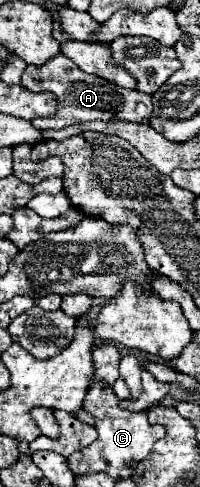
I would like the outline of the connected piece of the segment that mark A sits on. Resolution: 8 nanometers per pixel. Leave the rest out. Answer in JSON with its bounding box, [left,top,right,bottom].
[22,54,152,130]

